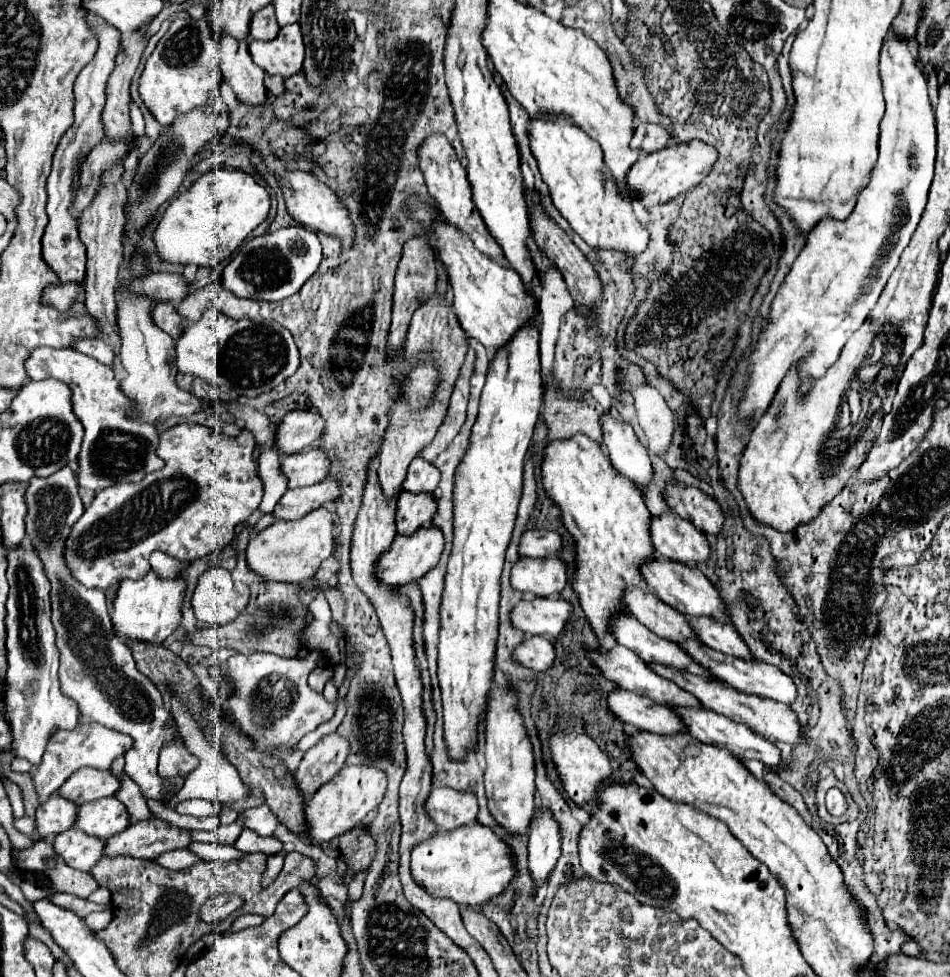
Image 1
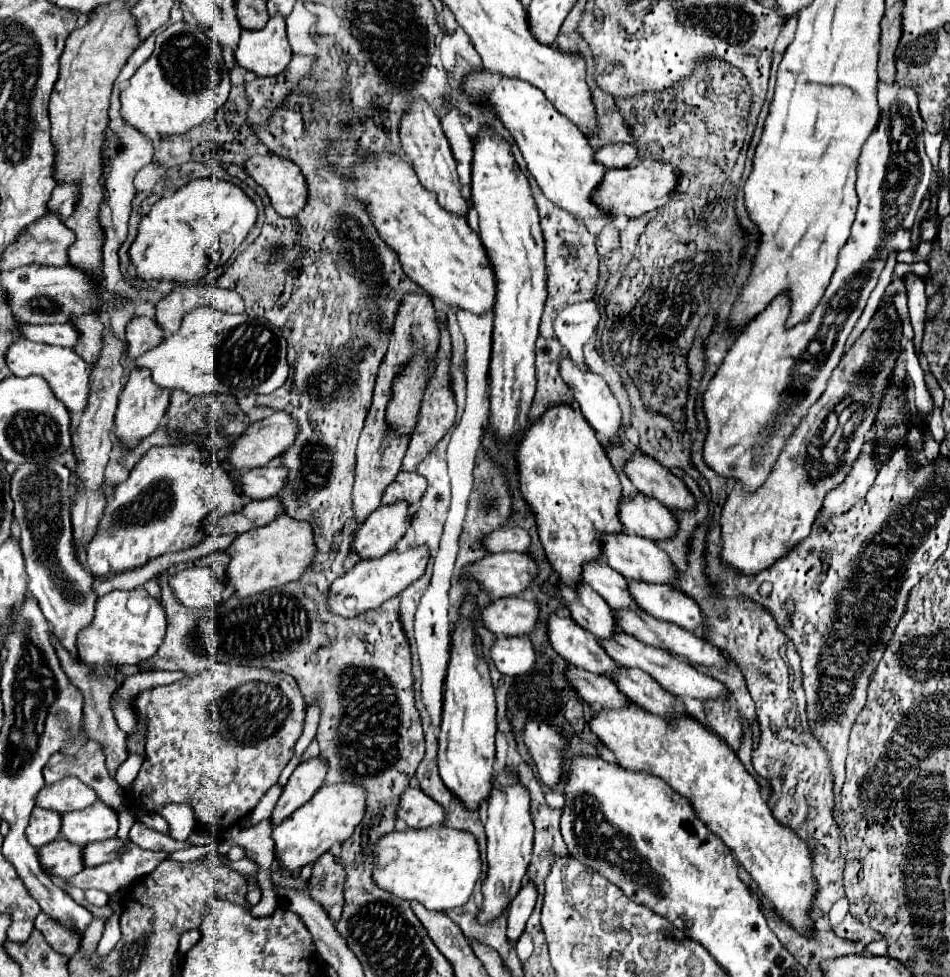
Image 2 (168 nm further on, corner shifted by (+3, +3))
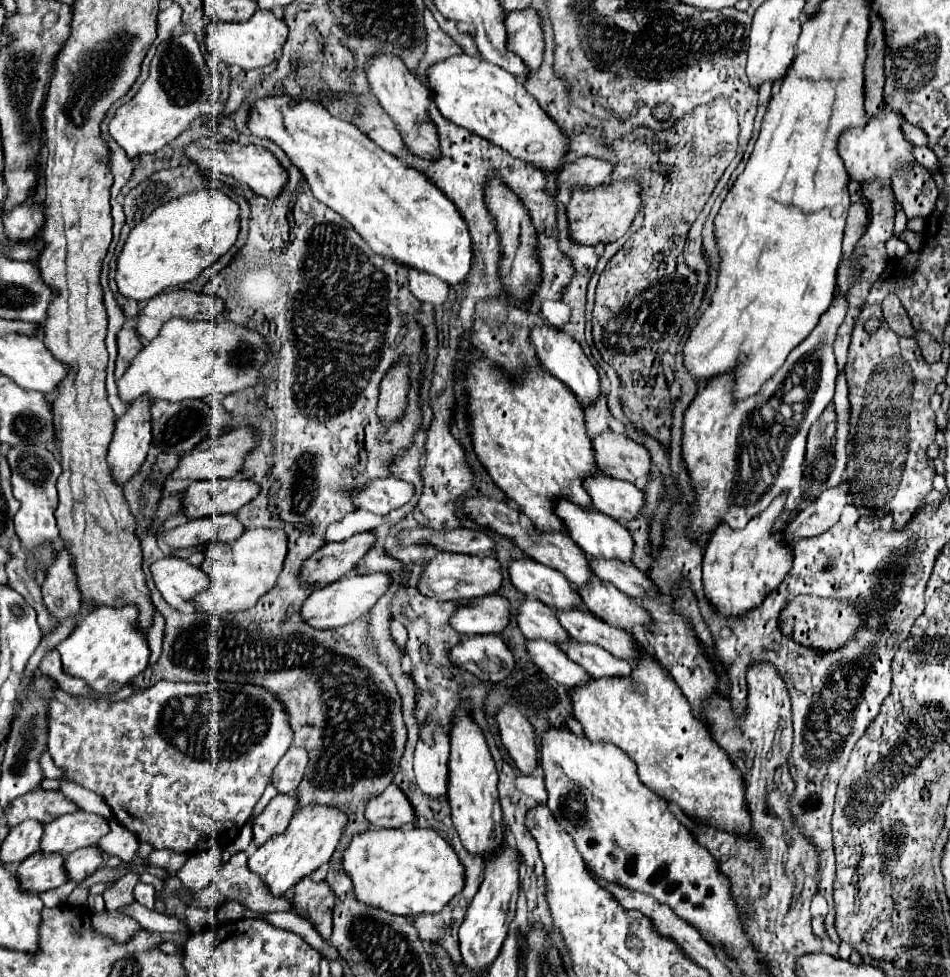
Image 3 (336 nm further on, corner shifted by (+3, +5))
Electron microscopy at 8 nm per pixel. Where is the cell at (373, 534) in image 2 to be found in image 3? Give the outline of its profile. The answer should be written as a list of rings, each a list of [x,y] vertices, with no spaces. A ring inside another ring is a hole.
[[[359,532],[341,542],[329,542],[319,552],[315,552],[301,570],[301,580],[305,584],[325,586],[331,584],[357,566],[357,562],[371,550],[375,544],[373,532]]]

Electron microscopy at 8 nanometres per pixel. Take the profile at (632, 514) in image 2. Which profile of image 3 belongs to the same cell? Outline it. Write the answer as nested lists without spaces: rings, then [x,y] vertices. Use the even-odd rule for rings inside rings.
[[[595,474],[585,480],[585,488],[593,500],[593,506],[621,524],[639,518],[645,506],[643,492],[627,480],[615,480],[611,476]]]

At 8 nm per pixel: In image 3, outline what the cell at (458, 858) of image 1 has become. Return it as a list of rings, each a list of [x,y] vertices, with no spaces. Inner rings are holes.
[[[369,828],[363,834],[355,834],[343,854],[343,868],[353,880],[355,896],[361,902],[409,918],[443,910],[443,906],[447,906],[465,888],[465,866],[461,864],[453,846],[433,828]]]

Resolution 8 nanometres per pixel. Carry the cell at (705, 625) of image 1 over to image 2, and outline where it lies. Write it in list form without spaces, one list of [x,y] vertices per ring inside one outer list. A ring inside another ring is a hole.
[[[627,580],[627,588],[639,608],[659,620],[673,622],[689,632],[703,632],[703,616],[699,606],[669,584],[647,584],[643,580]]]

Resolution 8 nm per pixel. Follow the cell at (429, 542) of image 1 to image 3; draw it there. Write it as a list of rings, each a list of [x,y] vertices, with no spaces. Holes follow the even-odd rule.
[[[377,572],[377,574],[345,576],[319,590],[315,588],[303,604],[303,618],[305,618],[305,622],[311,622],[311,626],[315,626],[315,628],[345,626],[345,624],[369,614],[369,610],[375,606],[375,602],[391,588],[391,582],[393,580],[391,580],[389,572]]]

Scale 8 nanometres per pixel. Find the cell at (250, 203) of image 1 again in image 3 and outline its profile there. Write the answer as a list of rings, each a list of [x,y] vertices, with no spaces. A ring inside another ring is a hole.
[[[201,188],[157,206],[155,212],[129,232],[123,252],[117,258],[115,282],[119,292],[145,302],[169,286],[191,282],[231,250],[239,236],[239,222],[239,204],[221,190]]]

